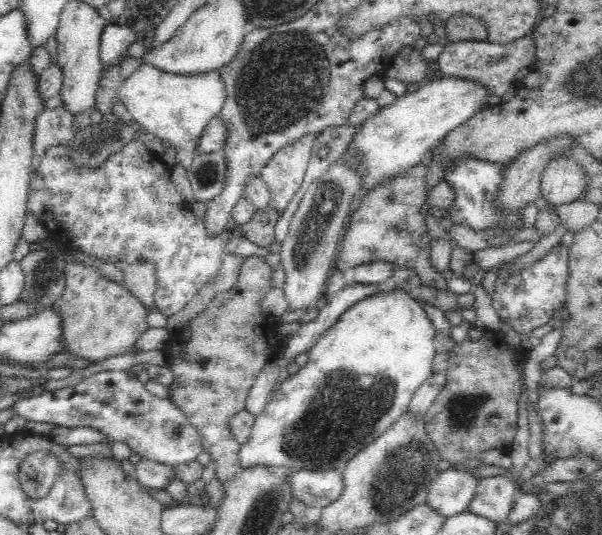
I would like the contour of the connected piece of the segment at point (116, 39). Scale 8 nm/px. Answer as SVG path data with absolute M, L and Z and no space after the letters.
M117 23L104 26L100 31L100 62L102 65L118 63L126 55L128 45L136 41L139 41L139 35L135 30Z

